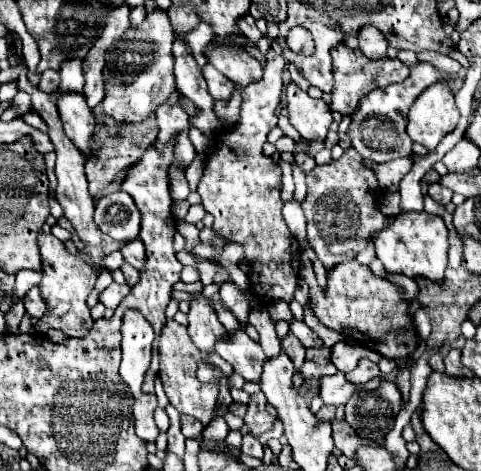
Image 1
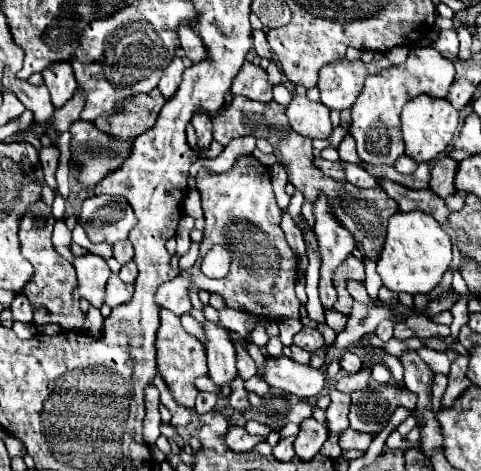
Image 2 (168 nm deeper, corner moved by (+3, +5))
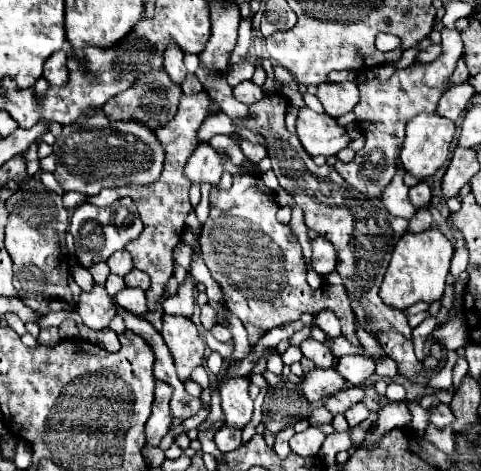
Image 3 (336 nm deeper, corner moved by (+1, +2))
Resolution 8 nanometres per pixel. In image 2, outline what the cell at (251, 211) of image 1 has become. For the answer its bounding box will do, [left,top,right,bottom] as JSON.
[157,155,297,319]

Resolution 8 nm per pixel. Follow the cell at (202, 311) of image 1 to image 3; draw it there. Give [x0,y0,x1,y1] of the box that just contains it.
[221,378,253,430]

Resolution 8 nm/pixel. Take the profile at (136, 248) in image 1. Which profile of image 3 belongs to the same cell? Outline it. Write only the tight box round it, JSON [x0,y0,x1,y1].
[107,250,133,276]

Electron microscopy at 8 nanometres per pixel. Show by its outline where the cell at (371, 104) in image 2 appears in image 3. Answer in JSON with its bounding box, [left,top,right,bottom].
[335,28,463,198]

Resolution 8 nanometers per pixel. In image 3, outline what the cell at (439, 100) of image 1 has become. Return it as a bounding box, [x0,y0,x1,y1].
[401,114,455,180]

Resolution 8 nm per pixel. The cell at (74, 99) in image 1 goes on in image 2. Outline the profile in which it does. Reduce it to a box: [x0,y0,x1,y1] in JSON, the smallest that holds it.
[43,61,77,109]

